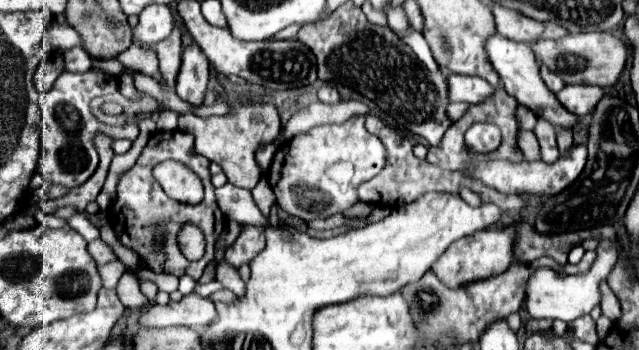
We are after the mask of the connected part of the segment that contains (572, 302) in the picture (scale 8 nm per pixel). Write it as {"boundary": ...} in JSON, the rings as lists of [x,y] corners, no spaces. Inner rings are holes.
{"boundary":[[[604,240],[600,244],[598,260],[594,262],[592,270],[584,276],[568,276],[566,272],[554,272],[548,266],[538,266],[528,276],[528,282],[524,284],[524,296],[526,296],[526,310],[532,318],[552,318],[562,322],[572,322],[584,314],[590,314],[590,310],[600,304],[600,280],[608,276],[612,270],[612,264],[616,264],[616,242]]]}

